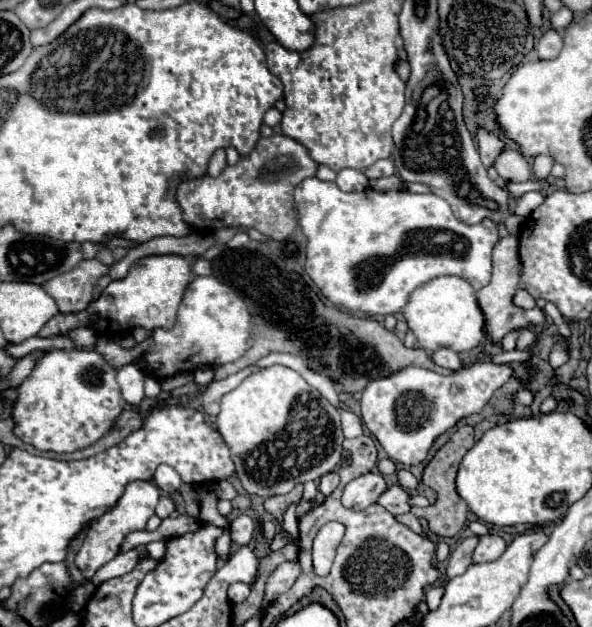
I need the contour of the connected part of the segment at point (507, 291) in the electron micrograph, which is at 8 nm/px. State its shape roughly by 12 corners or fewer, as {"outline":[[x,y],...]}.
{"outline":[[518,239],[494,247],[494,271],[476,297],[486,333],[500,341],[510,329],[544,323],[540,309],[514,305]]}

